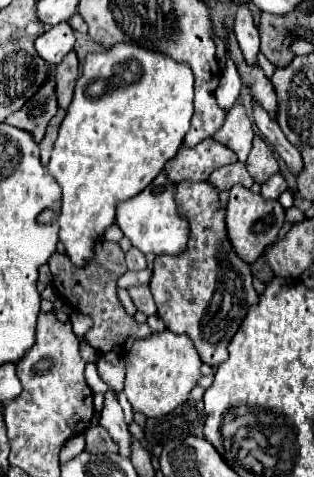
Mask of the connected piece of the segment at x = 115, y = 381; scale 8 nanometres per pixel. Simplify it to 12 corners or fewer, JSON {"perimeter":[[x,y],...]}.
{"perimeter":[[115,352],[97,360],[99,376],[115,392],[123,390],[125,360]]}

